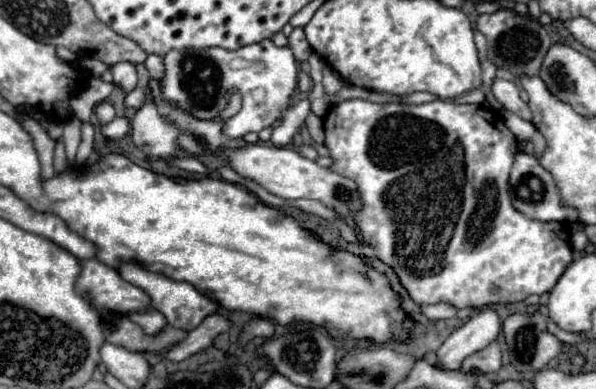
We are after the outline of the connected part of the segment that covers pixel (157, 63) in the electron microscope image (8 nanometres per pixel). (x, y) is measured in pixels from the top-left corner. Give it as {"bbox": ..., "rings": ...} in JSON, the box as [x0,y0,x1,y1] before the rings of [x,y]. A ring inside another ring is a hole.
{"bbox":[145,54,165,81],"rings":[[[149,54],[147,56],[145,67],[149,70],[150,78],[155,81],[160,81],[164,76],[165,66],[163,63],[163,58],[161,56],[155,56],[155,54]]]}

